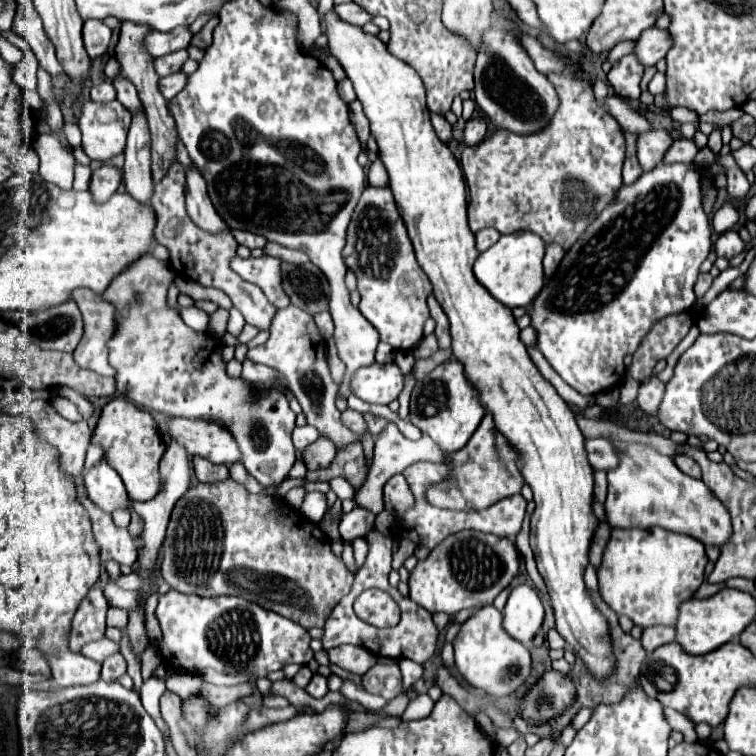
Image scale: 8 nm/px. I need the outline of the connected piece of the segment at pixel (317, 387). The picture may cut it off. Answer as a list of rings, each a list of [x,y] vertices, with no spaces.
[[[291,304],[283,310],[277,310],[269,330],[271,330],[269,340],[257,348],[251,348],[247,352],[247,358],[251,358],[253,362],[259,362],[259,364],[273,366],[283,374],[289,380],[289,388],[291,388],[293,396],[299,400],[299,404],[307,416],[307,424],[315,426],[319,430],[319,434],[325,436],[327,440],[331,440],[339,450],[345,448],[347,444],[359,442],[361,438],[343,426],[341,414],[335,406],[335,396],[337,396],[339,388],[331,380],[329,366],[325,360],[325,342],[321,342],[323,338],[319,334],[319,328],[313,322],[313,316]]]

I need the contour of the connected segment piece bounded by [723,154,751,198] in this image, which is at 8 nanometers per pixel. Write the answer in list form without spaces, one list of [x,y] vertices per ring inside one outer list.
[[[727,154],[723,158],[723,166],[727,168],[727,192],[735,198],[743,198],[751,188],[743,170],[737,166],[737,162],[735,162],[735,158],[731,158],[731,154]]]

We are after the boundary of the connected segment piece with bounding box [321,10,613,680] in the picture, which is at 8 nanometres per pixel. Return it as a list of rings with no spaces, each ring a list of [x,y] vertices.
[[[329,10],[321,20],[325,22],[329,54],[339,60],[347,78],[353,82],[357,98],[363,104],[363,112],[371,122],[371,134],[377,138],[379,158],[387,168],[389,186],[399,206],[401,218],[405,220],[405,226],[409,230],[409,238],[415,246],[417,262],[431,280],[433,294],[451,322],[453,356],[465,366],[467,380],[477,390],[483,408],[493,414],[495,428],[507,438],[509,446],[517,452],[517,464],[523,474],[523,480],[533,490],[535,512],[531,516],[531,548],[537,558],[539,574],[543,576],[553,602],[557,630],[575,650],[575,654],[583,658],[589,672],[597,680],[603,680],[613,670],[613,648],[609,642],[609,628],[607,620],[599,614],[593,600],[589,598],[583,582],[583,570],[589,564],[587,552],[597,526],[597,518],[591,508],[593,472],[587,462],[585,438],[567,402],[541,376],[541,372],[529,358],[527,348],[519,338],[519,328],[515,324],[511,310],[503,306],[499,300],[495,300],[473,274],[473,264],[479,258],[479,250],[475,248],[475,234],[467,226],[467,194],[463,172],[447,144],[443,144],[437,138],[431,126],[429,110],[425,106],[425,86],[419,74],[415,74],[415,70],[407,66],[403,60],[395,58],[377,36],[363,32],[363,28],[359,26],[343,22],[335,14],[335,10]]]

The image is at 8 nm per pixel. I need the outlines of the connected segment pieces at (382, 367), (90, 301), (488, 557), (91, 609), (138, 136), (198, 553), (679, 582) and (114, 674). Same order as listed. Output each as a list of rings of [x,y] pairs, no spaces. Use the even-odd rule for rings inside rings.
[[[371,364],[353,374],[353,394],[371,404],[389,404],[403,390],[403,372],[397,364]]]
[[[77,288],[73,296],[85,322],[85,334],[73,352],[75,362],[79,362],[81,368],[93,370],[101,376],[115,376],[115,370],[109,366],[107,348],[107,340],[115,332],[113,306],[89,288]]]
[[[461,530],[439,542],[425,560],[419,560],[409,574],[409,598],[429,610],[457,614],[469,606],[493,604],[495,596],[511,584],[519,572],[519,554],[509,538],[483,534],[477,530]]]
[[[91,590],[87,598],[83,598],[71,622],[69,648],[73,652],[79,652],[79,646],[83,646],[83,642],[95,642],[105,636],[107,610],[109,610],[109,602],[105,600],[101,590]]]
[[[145,112],[133,114],[125,148],[123,182],[127,186],[127,192],[135,200],[149,204],[153,180],[151,180],[151,134]]]
[[[227,478],[223,482],[217,482],[217,484],[197,484],[197,486],[191,486],[187,490],[187,494],[183,494],[183,498],[177,500],[173,512],[171,512],[171,520],[169,520],[169,528],[167,528],[167,536],[165,536],[165,542],[163,542],[163,562],[161,562],[161,574],[165,578],[165,582],[177,590],[177,592],[187,592],[187,594],[197,594],[197,596],[207,596],[207,598],[215,598],[215,596],[241,596],[249,602],[255,602],[259,606],[263,606],[265,610],[271,610],[271,612],[277,612],[297,624],[301,624],[303,628],[313,628],[313,626],[323,626],[323,622],[327,620],[327,616],[331,614],[333,606],[345,596],[349,594],[351,590],[351,584],[353,584],[353,574],[345,568],[343,560],[341,558],[335,558],[335,554],[331,552],[331,542],[329,538],[323,534],[323,530],[319,526],[313,526],[313,522],[309,522],[305,516],[301,516],[299,510],[291,508],[289,504],[283,506],[277,496],[275,496],[275,488],[269,486],[265,488],[263,492],[259,494],[249,494],[241,484],[237,484],[235,480]]]
[[[629,528],[629,530],[613,530],[611,538],[605,546],[601,566],[597,568],[599,578],[599,594],[605,604],[617,614],[629,616],[637,626],[649,628],[655,624],[675,624],[679,616],[679,606],[683,600],[689,600],[693,592],[703,582],[703,572],[707,566],[705,546],[691,536],[677,534],[665,528]]]
[[[115,652],[113,656],[109,656],[109,658],[103,660],[101,678],[103,678],[105,682],[111,682],[111,680],[119,678],[121,674],[125,674],[125,670],[127,670],[127,662],[125,662],[123,654],[121,654],[121,652]]]

